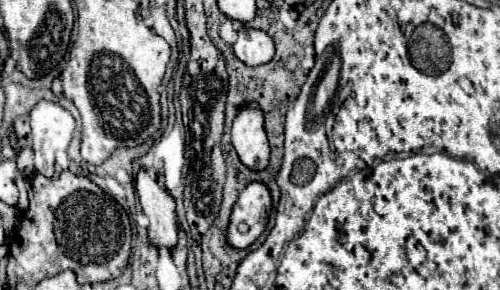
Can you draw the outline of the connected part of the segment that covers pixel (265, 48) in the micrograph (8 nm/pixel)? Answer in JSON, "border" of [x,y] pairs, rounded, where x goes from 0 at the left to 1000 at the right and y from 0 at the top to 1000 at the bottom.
{"border":[[[498,97],[474,117],[466,179],[494,228],[522,228],[546,207],[550,159],[546,159],[546,138],[526,103]]]}

